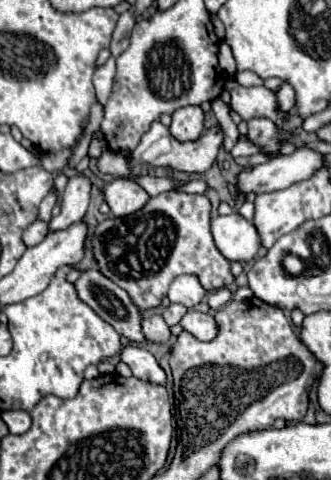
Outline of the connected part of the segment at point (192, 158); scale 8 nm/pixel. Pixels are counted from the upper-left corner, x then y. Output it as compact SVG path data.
M155 120L151 124L151 128L141 136L139 144L133 150L125 152L125 158L127 158L129 166L151 164L151 166L163 166L163 168L171 168L171 170L179 170L179 172L189 172L189 174L205 174L217 160L221 144L223 144L223 132L219 128L207 130L201 138L197 138L193 142L179 142L171 136L167 126L163 126L159 120Z

